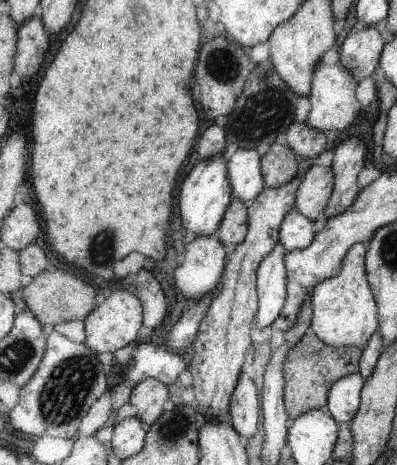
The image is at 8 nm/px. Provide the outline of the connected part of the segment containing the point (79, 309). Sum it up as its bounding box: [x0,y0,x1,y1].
[22,268,94,325]

